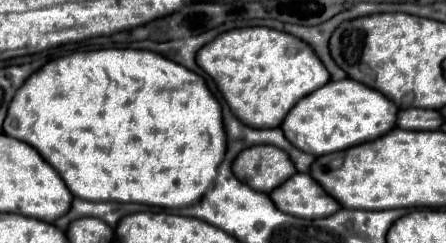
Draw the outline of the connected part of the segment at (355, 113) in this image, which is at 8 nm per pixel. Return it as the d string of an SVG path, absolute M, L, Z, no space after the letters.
M343 78L337 82L327 82L325 86L303 96L299 104L295 104L283 118L281 130L299 150L313 156L323 156L387 134L395 128L397 112L397 106L377 90L371 90L369 86L363 86L351 78Z

